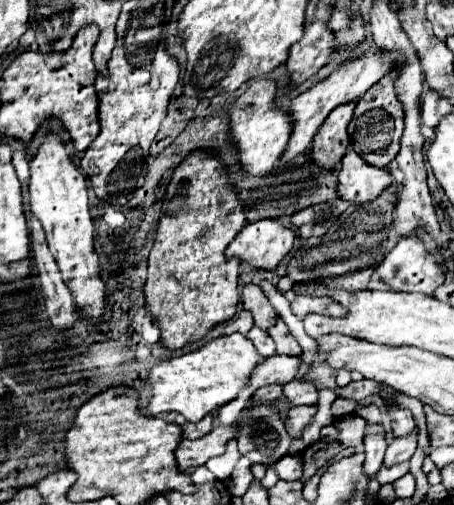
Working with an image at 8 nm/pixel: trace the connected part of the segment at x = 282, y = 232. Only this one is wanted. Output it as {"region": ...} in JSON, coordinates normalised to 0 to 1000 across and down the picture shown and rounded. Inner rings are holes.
{"region":[[[575,436],[544,444],[526,467],[500,487],[496,511],[544,519],[562,535],[606,535],[641,499],[650,455],[615,444],[615,436]]]}

